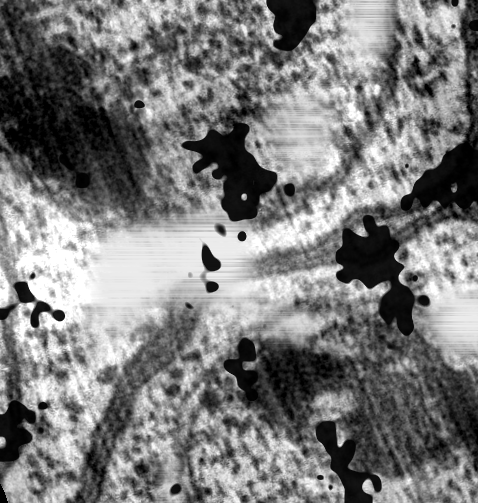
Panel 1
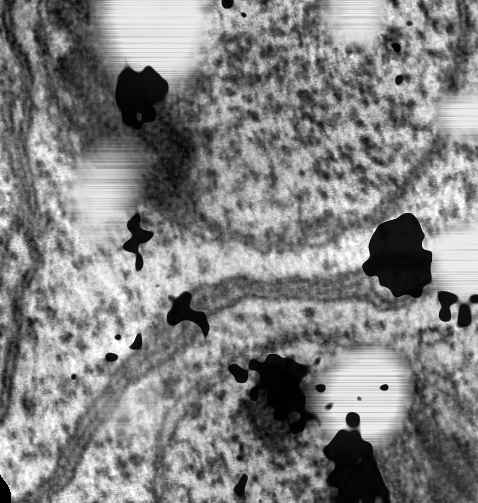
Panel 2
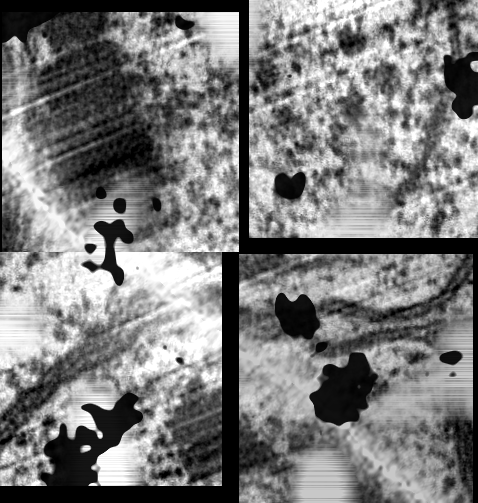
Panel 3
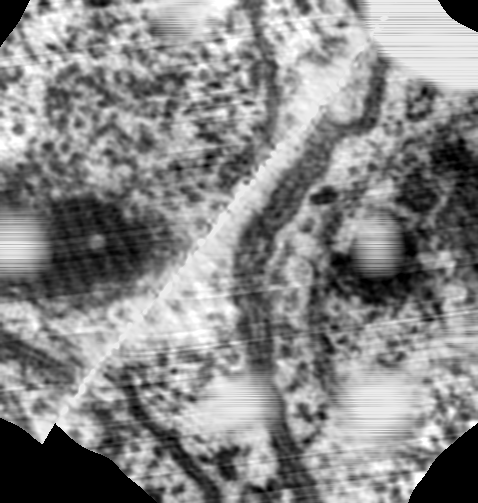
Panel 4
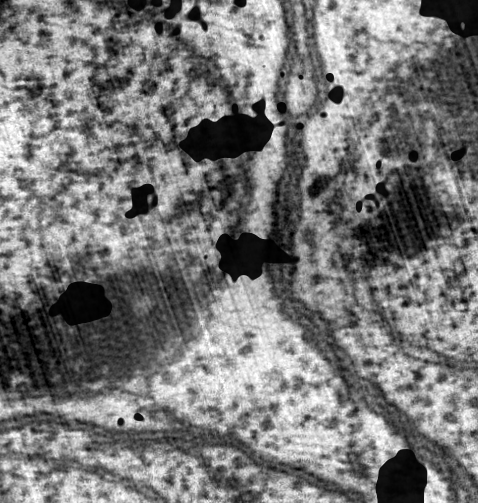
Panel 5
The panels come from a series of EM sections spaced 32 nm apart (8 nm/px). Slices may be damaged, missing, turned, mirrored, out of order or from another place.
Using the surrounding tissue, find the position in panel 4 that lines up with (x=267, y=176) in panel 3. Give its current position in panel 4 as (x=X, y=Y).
(x=182, y=134)

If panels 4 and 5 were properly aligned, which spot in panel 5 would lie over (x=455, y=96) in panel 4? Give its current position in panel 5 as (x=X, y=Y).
(x=390, y=33)

